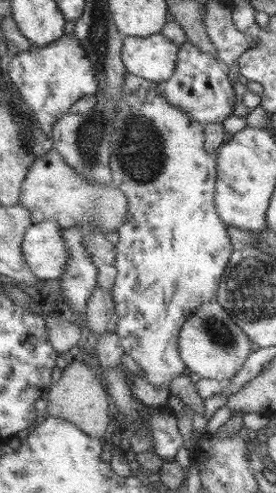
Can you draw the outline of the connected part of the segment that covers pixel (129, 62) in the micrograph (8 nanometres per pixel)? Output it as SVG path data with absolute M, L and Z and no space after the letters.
M159 33L149 37L124 36L122 61L128 73L164 82L176 72L181 46Z

